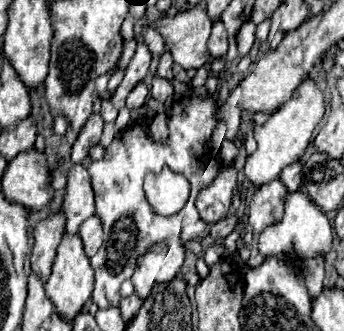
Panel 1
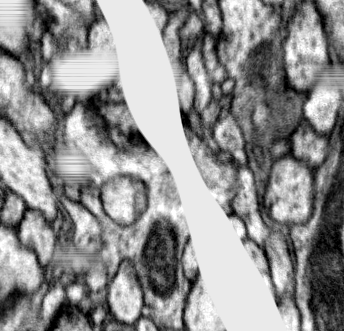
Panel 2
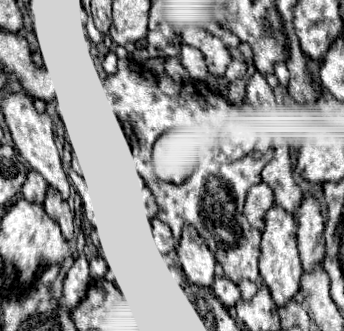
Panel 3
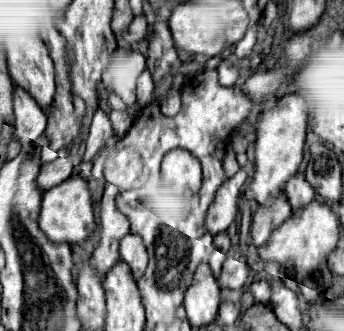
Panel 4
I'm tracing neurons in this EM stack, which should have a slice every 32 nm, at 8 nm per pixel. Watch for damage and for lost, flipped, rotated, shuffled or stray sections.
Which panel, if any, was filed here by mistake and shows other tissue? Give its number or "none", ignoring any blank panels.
none

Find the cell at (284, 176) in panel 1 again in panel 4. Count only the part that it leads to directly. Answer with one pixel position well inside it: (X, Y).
(299, 192)

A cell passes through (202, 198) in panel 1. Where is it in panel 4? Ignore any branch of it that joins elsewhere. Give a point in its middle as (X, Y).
(222, 215)

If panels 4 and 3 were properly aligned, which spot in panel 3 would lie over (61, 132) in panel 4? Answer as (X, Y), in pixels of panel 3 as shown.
(304, 91)

